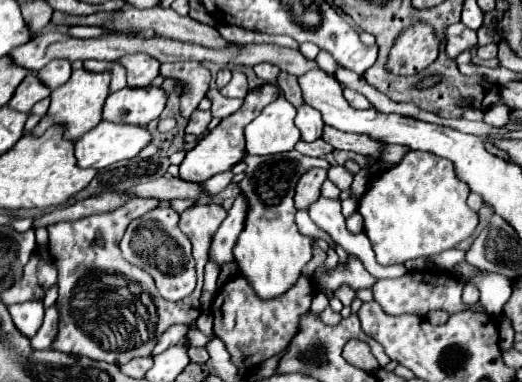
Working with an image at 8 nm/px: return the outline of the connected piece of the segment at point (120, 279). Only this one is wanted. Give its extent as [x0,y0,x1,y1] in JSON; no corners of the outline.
[47,198,228,365]

